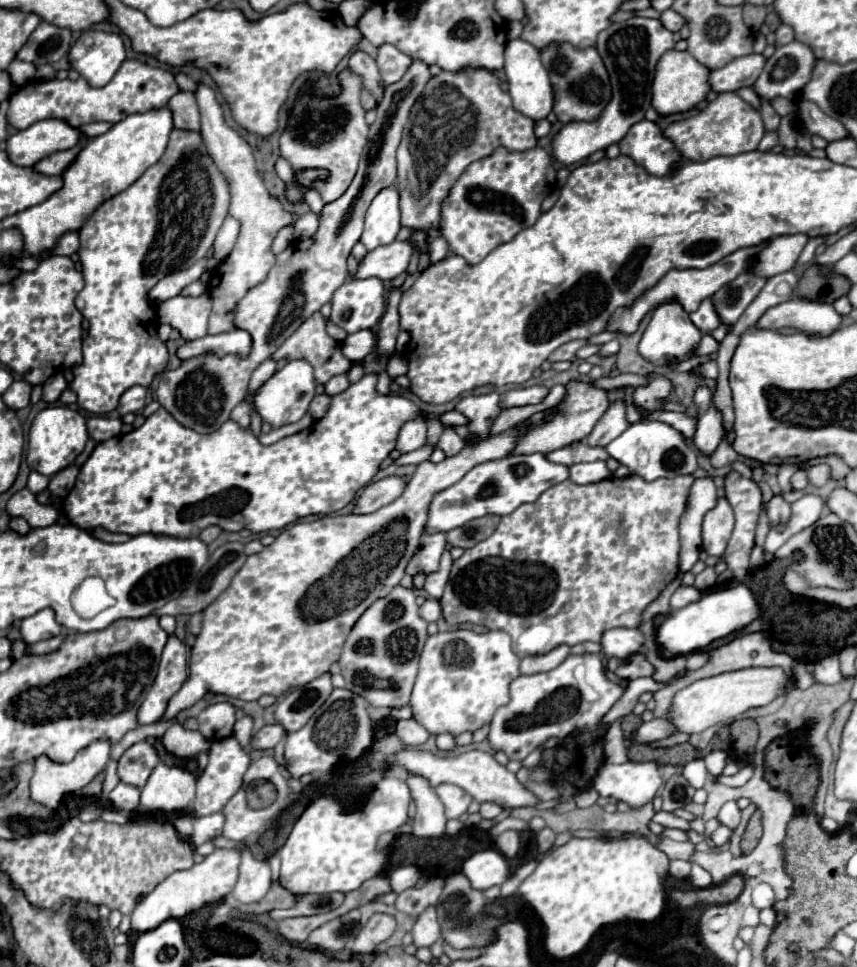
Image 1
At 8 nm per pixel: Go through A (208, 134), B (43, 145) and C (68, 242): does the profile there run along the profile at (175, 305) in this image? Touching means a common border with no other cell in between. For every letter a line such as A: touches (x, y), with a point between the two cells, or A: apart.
A: touches (210, 312)
B: apart
C: apart

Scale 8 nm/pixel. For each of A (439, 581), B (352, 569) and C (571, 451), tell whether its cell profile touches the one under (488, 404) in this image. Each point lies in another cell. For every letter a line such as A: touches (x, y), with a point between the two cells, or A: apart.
A: apart
B: touches (484, 438)
C: apart

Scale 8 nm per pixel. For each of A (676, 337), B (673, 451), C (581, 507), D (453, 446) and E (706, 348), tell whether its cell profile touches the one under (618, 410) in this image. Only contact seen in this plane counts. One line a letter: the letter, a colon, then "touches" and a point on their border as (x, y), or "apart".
A: apart
B: touches (616, 436)
C: apart
D: apart
E: apart

